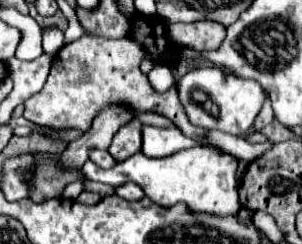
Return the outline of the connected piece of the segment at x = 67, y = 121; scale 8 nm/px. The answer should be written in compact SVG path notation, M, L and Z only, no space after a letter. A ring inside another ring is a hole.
M85 35L73 43L63 45L53 59L45 87L25 101L25 119L53 129L75 127L79 131L87 131L87 127L91 127L95 111L99 111L103 103L115 103L115 99L127 99L127 103L135 103L135 107L139 107L139 113L143 111L161 113L169 117L183 131L183 135L199 141L199 145L209 147L211 145L207 141L209 129L195 127L189 123L187 113L177 95L177 85L173 85L165 93L157 93L153 89L147 75L139 67L145 57L147 55L143 53L143 47L135 43L131 37L107 39L107 37Z

